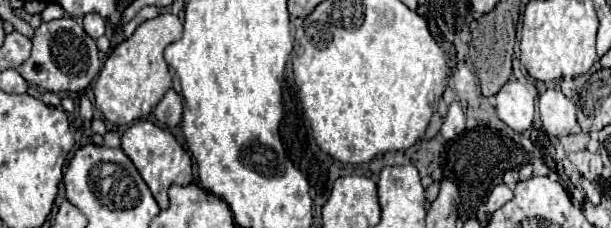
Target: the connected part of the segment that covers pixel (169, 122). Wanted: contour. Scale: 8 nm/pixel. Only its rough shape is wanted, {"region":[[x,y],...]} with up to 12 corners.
{"region":[[174,89],[156,105],[158,123],[170,129],[182,119],[182,97]]}

